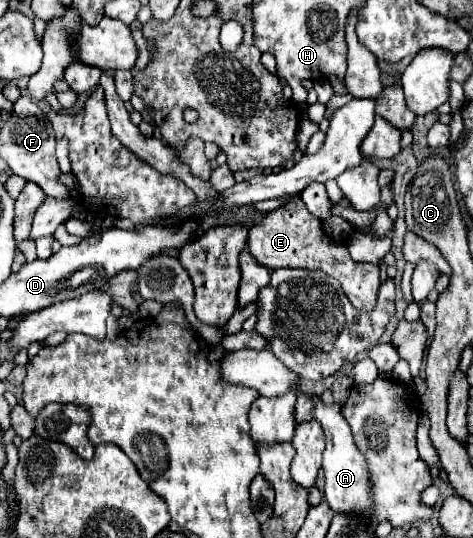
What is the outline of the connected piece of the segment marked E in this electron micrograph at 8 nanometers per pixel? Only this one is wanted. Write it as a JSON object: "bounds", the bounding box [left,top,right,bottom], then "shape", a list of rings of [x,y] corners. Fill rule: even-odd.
{"bounds":[247,200,381,312],"shape":[[[295,200],[295,202],[281,206],[279,210],[267,212],[257,224],[251,226],[247,246],[249,246],[251,256],[259,264],[265,264],[269,270],[277,270],[277,268],[321,270],[339,280],[343,292],[347,294],[355,310],[371,312],[375,308],[379,286],[381,286],[379,266],[367,264],[367,262],[355,262],[349,256],[347,244],[337,242],[331,236],[327,236],[327,232],[323,230],[323,222],[307,212],[303,200]]]}

